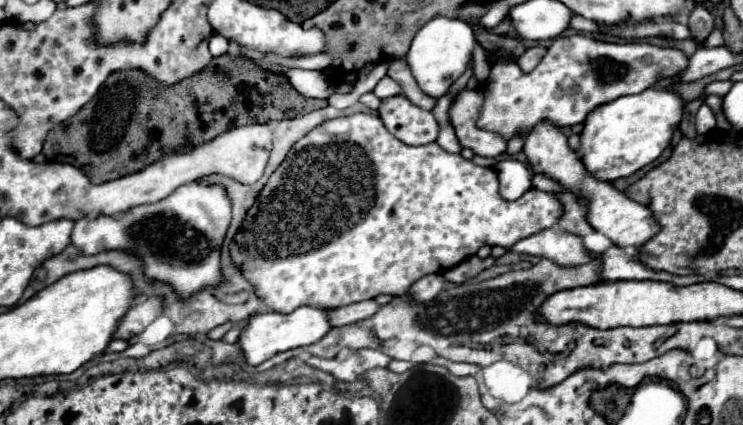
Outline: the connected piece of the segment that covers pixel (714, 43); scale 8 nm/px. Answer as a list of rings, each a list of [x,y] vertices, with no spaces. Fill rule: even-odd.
[[[715,15],[715,29],[713,29],[713,33],[707,37],[707,41],[705,41],[705,47],[719,47],[719,45],[723,45],[721,25],[723,25],[721,17],[719,17],[719,15]]]

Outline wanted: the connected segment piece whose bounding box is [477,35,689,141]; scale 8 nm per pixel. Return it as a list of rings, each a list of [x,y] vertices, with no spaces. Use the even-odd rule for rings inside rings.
[[[585,35],[559,37],[547,49],[547,55],[539,61],[539,65],[531,73],[523,73],[515,61],[509,63],[493,63],[491,73],[485,83],[479,85],[483,93],[483,105],[477,119],[477,127],[501,135],[505,141],[523,135],[527,137],[535,125],[551,123],[555,127],[571,127],[583,123],[587,113],[595,107],[609,103],[623,95],[635,95],[655,85],[659,77],[669,77],[687,67],[687,57],[677,49],[663,49],[645,43],[605,43],[595,41]]]

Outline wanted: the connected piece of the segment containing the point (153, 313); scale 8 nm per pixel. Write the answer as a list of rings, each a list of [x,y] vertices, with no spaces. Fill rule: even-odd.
[[[151,297],[141,305],[131,305],[123,319],[119,321],[113,339],[131,339],[137,333],[141,333],[153,319],[161,315],[161,301]]]

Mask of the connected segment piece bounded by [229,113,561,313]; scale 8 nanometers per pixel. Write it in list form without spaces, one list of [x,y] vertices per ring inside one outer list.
[[[357,113],[351,117],[337,117],[337,119],[331,119],[329,123],[323,123],[321,127],[315,127],[309,135],[305,135],[291,147],[287,159],[281,163],[281,167],[271,175],[269,183],[263,187],[261,195],[257,197],[257,203],[247,211],[245,223],[239,229],[239,233],[235,235],[233,243],[229,245],[229,251],[231,251],[233,263],[241,269],[245,279],[249,279],[255,285],[257,295],[261,295],[261,299],[265,299],[267,307],[277,313],[291,313],[303,305],[319,307],[319,309],[333,309],[333,307],[357,303],[363,299],[375,299],[377,295],[383,295],[383,293],[385,295],[405,295],[417,279],[431,275],[431,273],[445,273],[453,265],[461,263],[465,257],[475,255],[481,245],[487,243],[491,247],[501,245],[501,247],[509,249],[517,241],[551,227],[561,217],[561,203],[557,201],[557,197],[553,193],[543,193],[543,191],[531,187],[523,197],[509,203],[509,201],[501,199],[497,189],[499,189],[499,183],[497,183],[495,169],[479,167],[473,161],[463,159],[459,153],[457,155],[447,153],[437,143],[409,147],[409,145],[401,143],[397,137],[393,137],[385,129],[381,119],[375,115]]]

